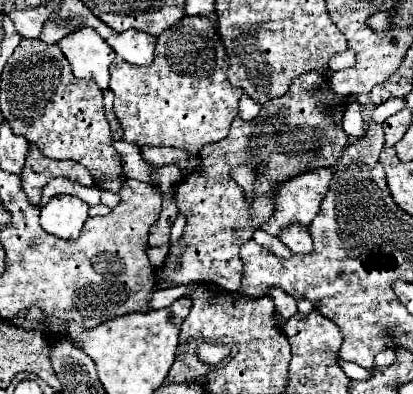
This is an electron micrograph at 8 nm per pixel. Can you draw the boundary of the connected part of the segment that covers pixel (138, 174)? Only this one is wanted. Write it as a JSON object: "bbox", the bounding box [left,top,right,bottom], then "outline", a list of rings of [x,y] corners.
{"bbox":[111,136,151,182],"outline":[[[111,136],[111,146],[123,156],[123,168],[125,168],[125,174],[129,174],[129,178],[149,182],[151,168],[141,160],[139,148],[135,144],[123,144],[121,140],[113,140]]]}

